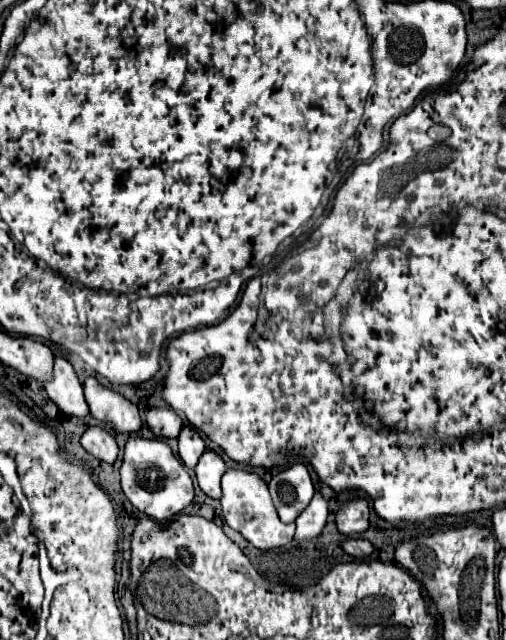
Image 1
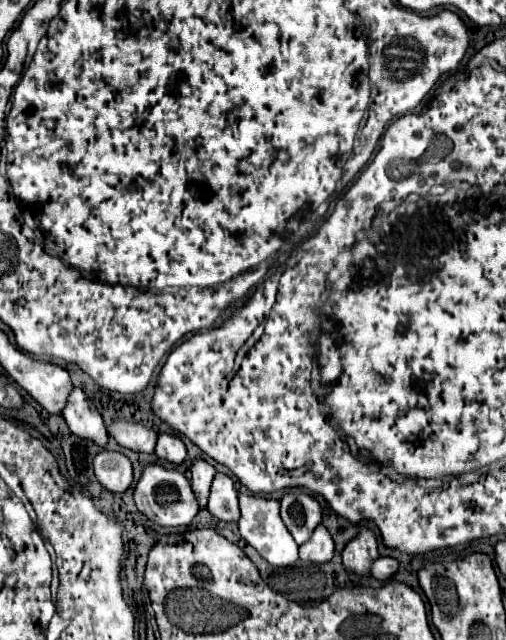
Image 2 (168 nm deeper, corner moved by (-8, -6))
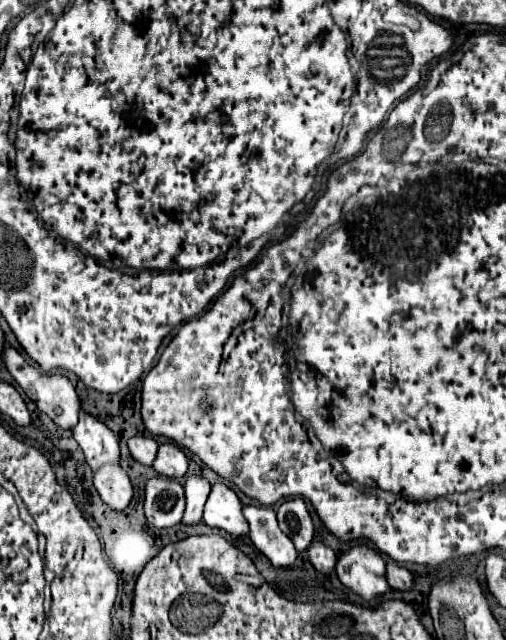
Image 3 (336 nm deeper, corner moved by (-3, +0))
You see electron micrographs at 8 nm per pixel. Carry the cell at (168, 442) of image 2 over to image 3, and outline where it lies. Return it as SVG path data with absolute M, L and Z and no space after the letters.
M163 443L159 447L157 459L153 463L153 469L159 475L165 475L169 479L181 479L189 469L189 459L185 457L185 453L177 445Z

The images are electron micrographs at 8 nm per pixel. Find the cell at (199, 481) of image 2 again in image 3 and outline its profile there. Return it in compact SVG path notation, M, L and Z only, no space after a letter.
M189 477L185 481L185 497L187 497L187 509L183 515L183 525L197 525L203 519L203 507L209 497L211 485L205 477Z

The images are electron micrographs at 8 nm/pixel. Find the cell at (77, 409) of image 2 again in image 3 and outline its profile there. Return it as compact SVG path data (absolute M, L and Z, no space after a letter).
M81 413L79 425L73 429L73 437L85 453L87 465L97 471L103 465L119 465L119 441L113 431L95 417Z

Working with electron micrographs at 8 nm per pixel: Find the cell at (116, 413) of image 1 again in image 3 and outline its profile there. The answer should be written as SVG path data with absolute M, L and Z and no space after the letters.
M131 437L129 439L129 451L131 451L131 457L145 465L145 467L151 467L153 465L153 459L157 455L157 441L153 437Z

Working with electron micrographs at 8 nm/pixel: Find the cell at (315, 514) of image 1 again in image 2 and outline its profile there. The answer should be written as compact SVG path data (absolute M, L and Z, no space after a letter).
M318 525L312 531L310 539L304 545L300 545L300 559L302 561L326 563L332 559L332 555L334 555L334 541L324 525Z

